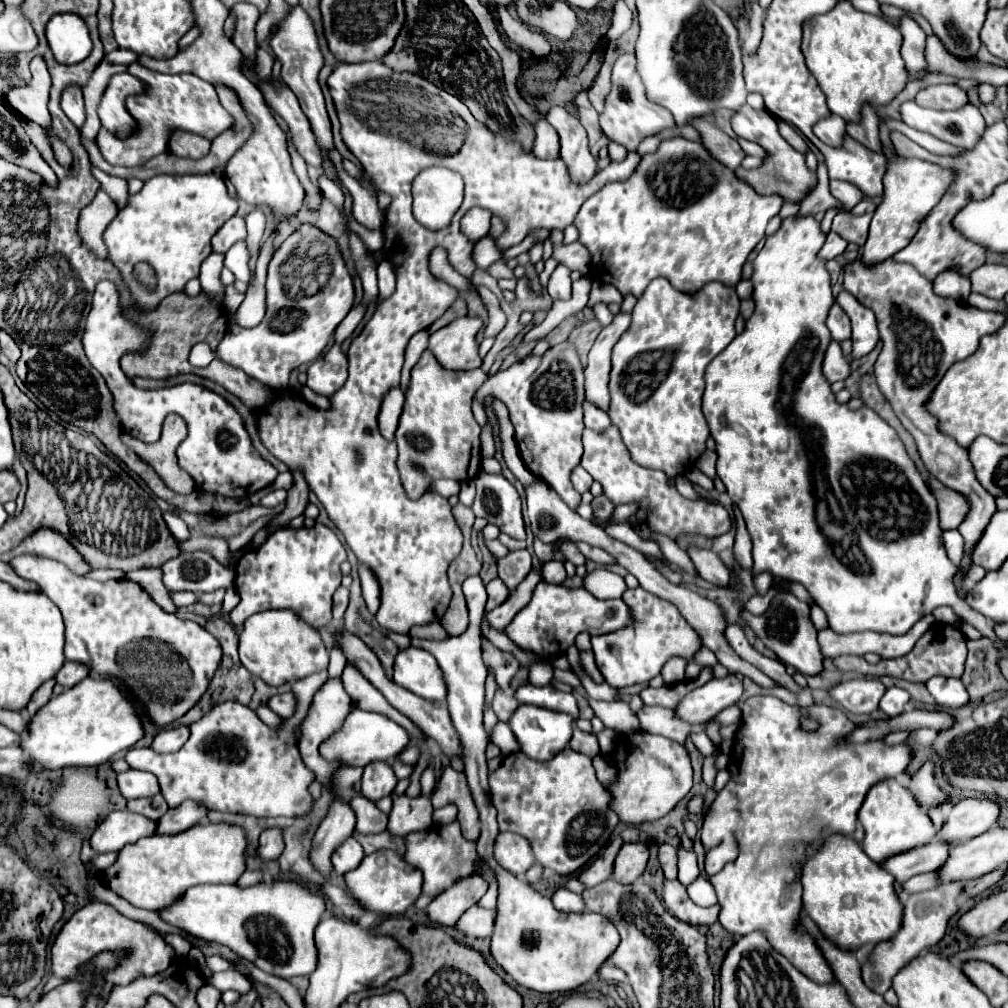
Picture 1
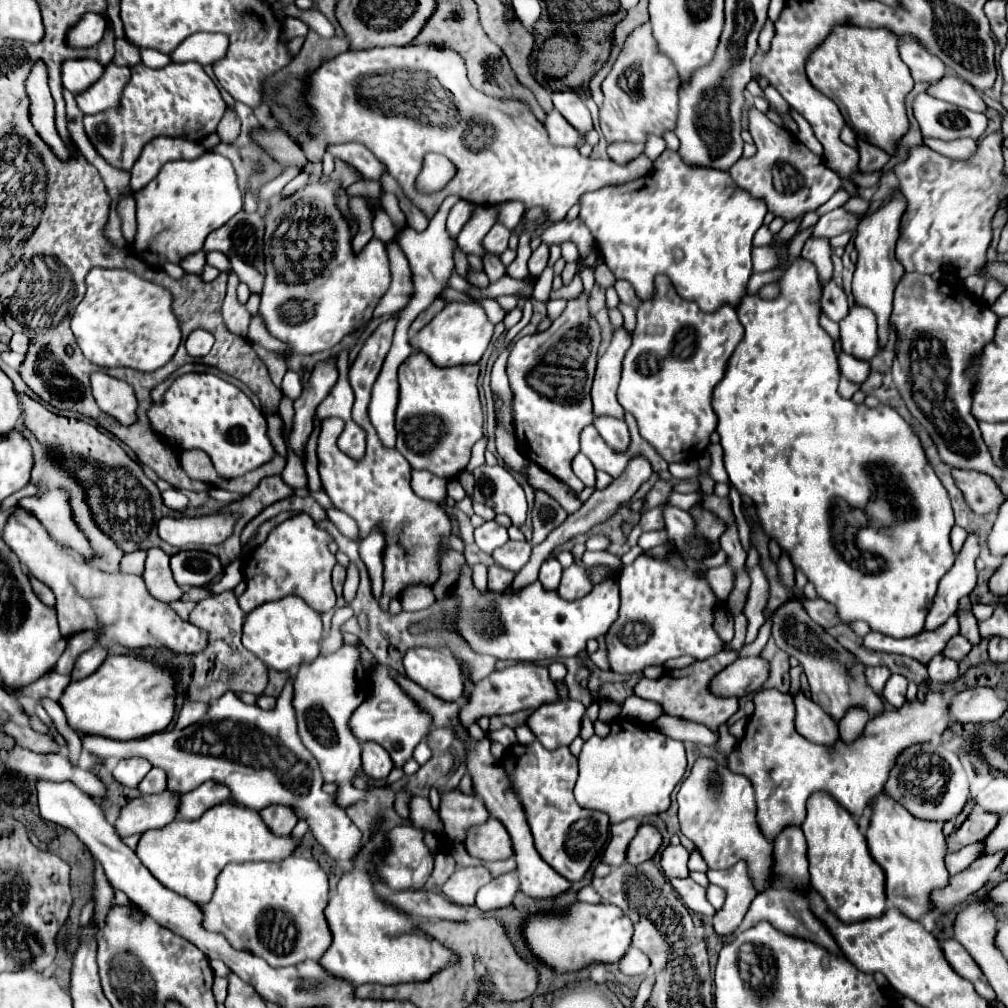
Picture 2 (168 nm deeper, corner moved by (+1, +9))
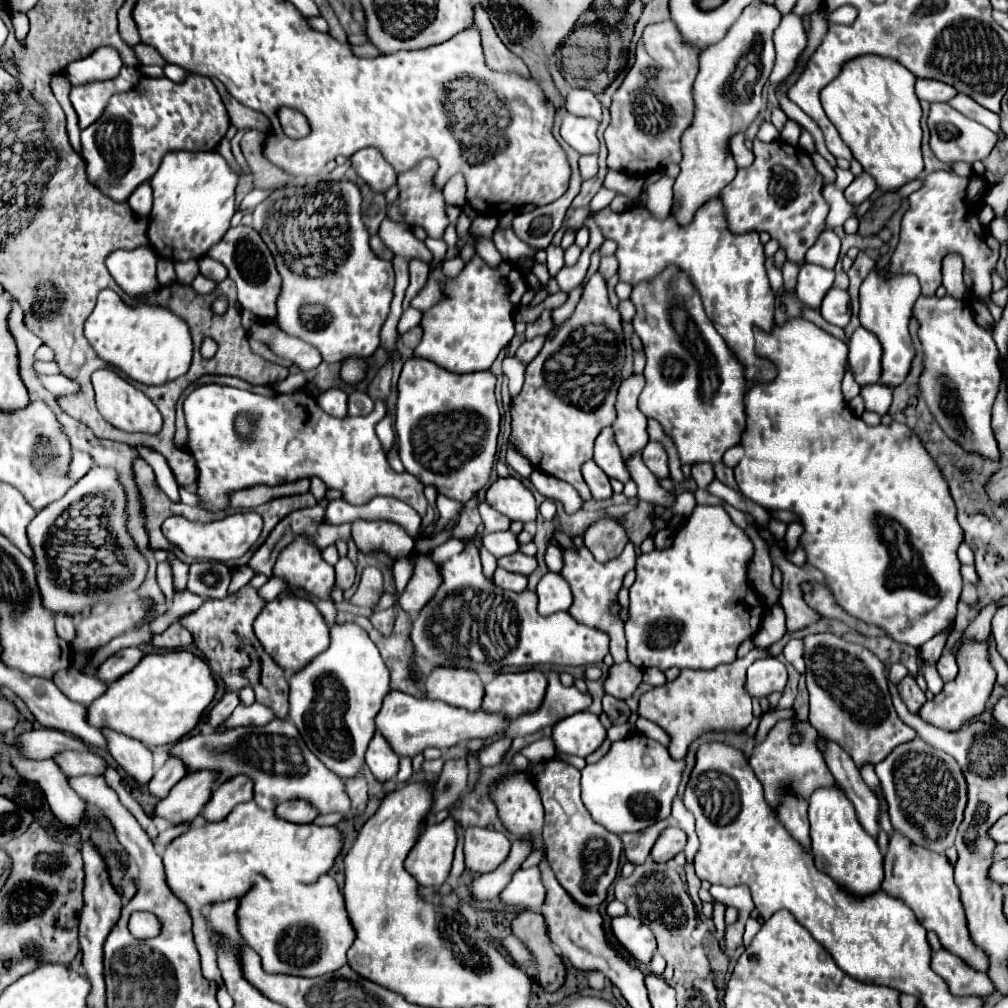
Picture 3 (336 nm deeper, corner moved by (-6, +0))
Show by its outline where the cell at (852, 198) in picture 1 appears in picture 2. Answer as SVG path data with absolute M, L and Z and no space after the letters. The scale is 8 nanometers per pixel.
M755 97L755 107L749 111L749 133L757 147L757 153L749 159L739 159L731 169L729 175L739 189L747 189L751 197L763 199L767 209L781 217L785 223L821 207L839 187L839 177L827 169L823 157L811 153L793 133L783 127L777 127L773 121L767 119L767 101Z

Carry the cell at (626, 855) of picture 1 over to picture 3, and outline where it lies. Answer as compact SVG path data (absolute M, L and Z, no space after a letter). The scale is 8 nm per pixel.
M666 828L658 836L650 856L654 862L666 862L674 858L678 852L682 852L686 846L686 834L680 828Z

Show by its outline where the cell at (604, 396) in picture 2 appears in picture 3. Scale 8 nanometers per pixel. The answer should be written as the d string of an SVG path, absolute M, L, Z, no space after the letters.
M632 374L622 378L616 394L616 420L612 422L614 438L622 456L628 458L630 452L642 450L648 444L646 416L638 410L638 394L644 386L644 376Z

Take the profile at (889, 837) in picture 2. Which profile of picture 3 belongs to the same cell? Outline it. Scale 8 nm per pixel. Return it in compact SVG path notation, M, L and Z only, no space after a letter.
M894 830L890 834L888 852L884 856L884 874L886 874L886 878L882 882L882 890L888 896L900 896L902 902L912 908L918 922L926 930L932 930L938 934L942 946L948 952L962 956L962 960L968 962L976 970L982 970L982 972L988 970L986 954L982 954L982 950L978 950L970 942L960 894L958 894L958 888L952 878L952 864L944 854L934 854L922 846L916 846L902 832Z

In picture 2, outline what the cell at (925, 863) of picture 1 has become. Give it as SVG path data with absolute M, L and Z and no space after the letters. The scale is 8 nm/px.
M975 811L967 817L967 821L951 833L951 837L947 839L947 847L949 851L959 851L961 847L969 845L969 843L977 843L983 841L987 837L987 833L991 833L991 829L995 829L999 821L997 813L987 813L987 811Z

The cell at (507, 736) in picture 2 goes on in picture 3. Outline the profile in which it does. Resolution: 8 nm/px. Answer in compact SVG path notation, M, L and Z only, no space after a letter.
M542 738L542 740L536 740L528 746L524 746L520 750L520 754L524 754L530 762L542 762L546 758L552 758L556 754L556 750L554 750L554 744L550 742L550 738Z

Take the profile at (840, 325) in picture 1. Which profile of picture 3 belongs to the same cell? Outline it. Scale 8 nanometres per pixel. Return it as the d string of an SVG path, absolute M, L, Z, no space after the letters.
M832 288L830 294L826 294L826 298L824 298L824 302L822 302L820 314L822 314L822 318L824 318L826 322L844 328L844 326L850 322L850 316L852 316L848 292L838 290L838 288Z

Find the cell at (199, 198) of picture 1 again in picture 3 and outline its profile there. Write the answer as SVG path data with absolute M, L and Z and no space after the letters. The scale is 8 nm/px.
M168 152L152 176L154 208L150 212L148 238L152 250L166 260L200 260L222 240L236 212L234 188L238 174L216 152Z

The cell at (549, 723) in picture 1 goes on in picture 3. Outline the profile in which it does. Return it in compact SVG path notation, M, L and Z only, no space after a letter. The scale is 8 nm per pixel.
M588 710L576 712L552 728L552 742L560 754L586 758L602 744L604 738L606 730L602 728L598 716Z

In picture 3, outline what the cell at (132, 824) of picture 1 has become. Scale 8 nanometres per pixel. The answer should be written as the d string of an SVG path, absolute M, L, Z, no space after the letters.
M212 772L190 774L182 778L182 782L178 782L164 800L156 804L154 816L164 818L172 824L188 824L200 814L212 790L214 790Z

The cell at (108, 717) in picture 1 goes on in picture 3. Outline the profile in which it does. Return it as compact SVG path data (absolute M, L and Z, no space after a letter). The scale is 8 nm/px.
M186 650L150 652L130 674L114 680L90 706L86 720L98 730L110 728L148 746L174 744L184 738L208 708L216 692L210 666Z

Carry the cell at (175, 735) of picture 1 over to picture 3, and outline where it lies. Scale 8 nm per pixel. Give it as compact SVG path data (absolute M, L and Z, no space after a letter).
M228 692L228 694L224 694L224 698L208 712L208 716L206 716L206 724L210 726L210 728L218 728L220 724L224 724L226 722L226 718L234 712L234 708L240 704L240 700L238 700L238 694L234 694L234 692Z

